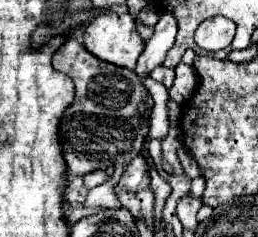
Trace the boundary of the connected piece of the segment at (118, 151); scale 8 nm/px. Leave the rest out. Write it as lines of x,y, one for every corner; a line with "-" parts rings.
76,38
66,40
66,44
54,54
52,66
58,72
68,74
76,84
74,104
64,112
60,122
60,144
70,174
84,176
92,170
128,164
136,158
148,136
148,126
136,108
140,102
150,104
150,94
140,84
138,76
128,68
98,60

